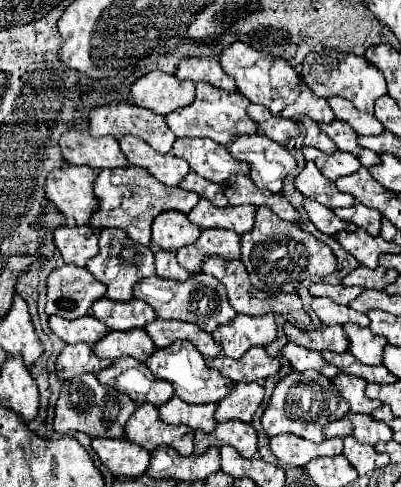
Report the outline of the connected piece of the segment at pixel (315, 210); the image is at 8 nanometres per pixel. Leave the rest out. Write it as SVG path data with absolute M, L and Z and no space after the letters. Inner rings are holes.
M304 199L304 209L306 209L310 221L326 235L336 235L342 229L350 229L348 221L338 219L328 207L324 207L312 199Z

